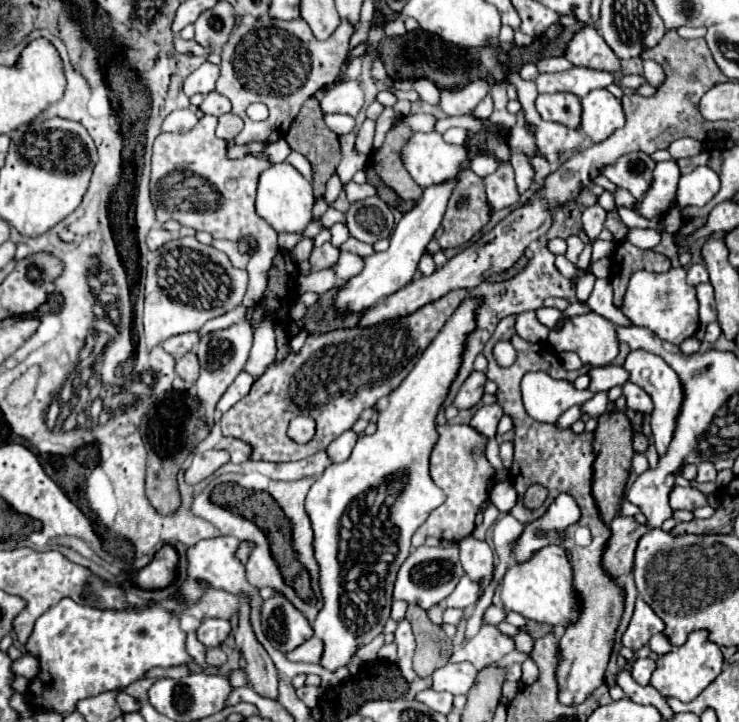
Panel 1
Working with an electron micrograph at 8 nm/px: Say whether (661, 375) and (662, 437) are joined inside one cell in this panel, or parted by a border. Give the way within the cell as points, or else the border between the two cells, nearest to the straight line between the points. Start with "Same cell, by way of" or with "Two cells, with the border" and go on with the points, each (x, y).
Same cell, by way of (664, 405)

